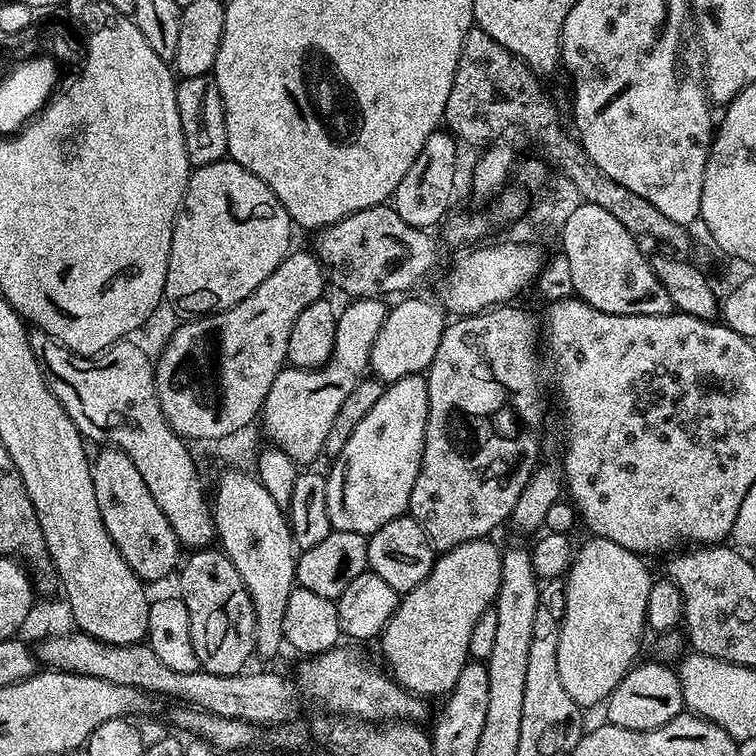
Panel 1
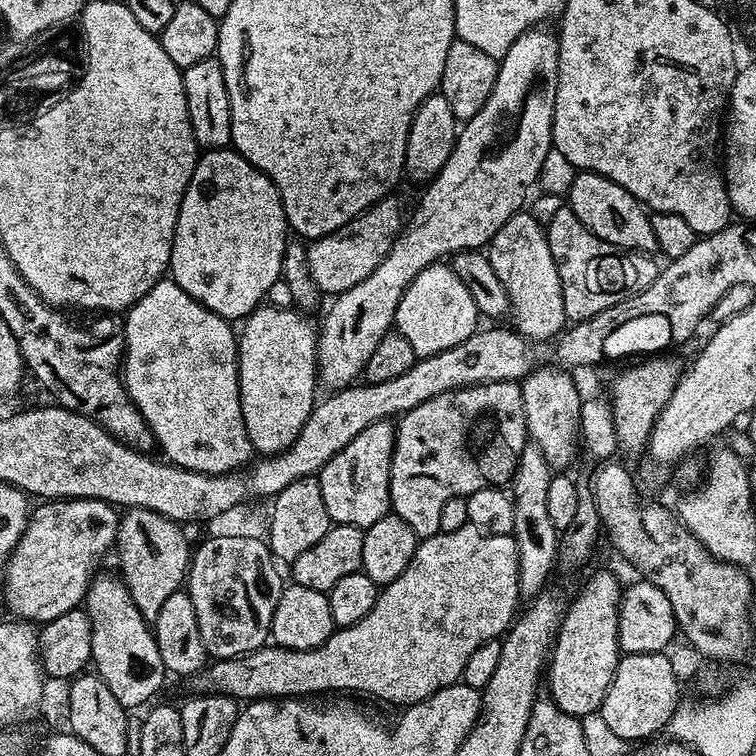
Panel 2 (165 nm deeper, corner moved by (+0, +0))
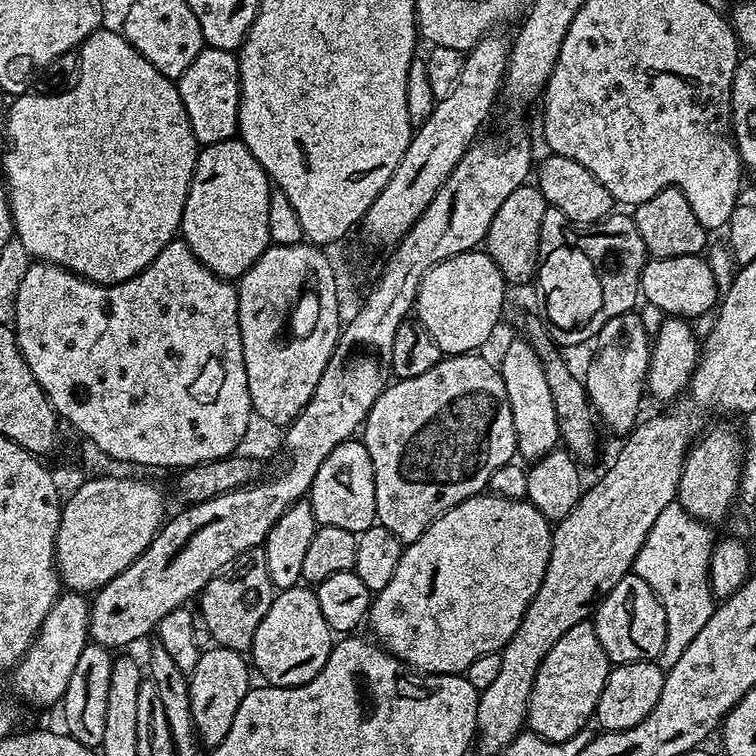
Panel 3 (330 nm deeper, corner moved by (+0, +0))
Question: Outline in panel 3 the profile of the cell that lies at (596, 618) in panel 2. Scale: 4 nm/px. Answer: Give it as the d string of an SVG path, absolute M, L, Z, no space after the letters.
M595 623L570 626L570 630L550 646L550 654L546 654L538 666L528 703L527 727L544 740L556 743L566 742L587 729L596 715L598 698L606 686L609 671L610 661L602 650L602 642L598 642Z

